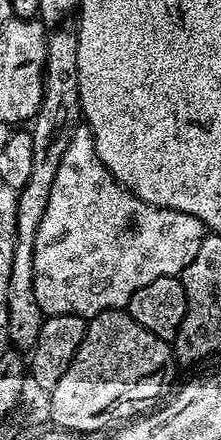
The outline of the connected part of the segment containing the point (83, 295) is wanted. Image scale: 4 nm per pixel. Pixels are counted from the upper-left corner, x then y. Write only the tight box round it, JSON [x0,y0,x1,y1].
[33,130,127,320]

